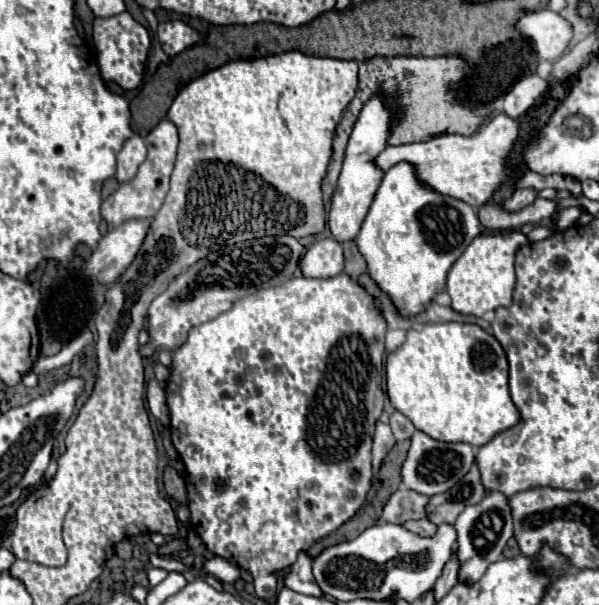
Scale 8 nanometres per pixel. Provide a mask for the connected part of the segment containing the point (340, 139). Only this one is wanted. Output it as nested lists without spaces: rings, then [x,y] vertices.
[[[451,55],[451,57],[391,57],[391,59],[389,57],[371,57],[371,59],[361,61],[357,95],[351,101],[351,105],[347,107],[343,121],[337,127],[337,133],[333,139],[333,157],[331,157],[329,173],[323,181],[323,199],[327,203],[331,201],[331,195],[333,195],[339,171],[341,171],[347,137],[351,135],[353,123],[359,117],[359,109],[371,97],[371,93],[377,91],[377,87],[383,93],[387,93],[389,103],[401,111],[401,119],[393,127],[389,145],[407,145],[407,143],[417,143],[417,141],[429,141],[431,137],[437,137],[443,133],[473,135],[487,117],[479,115],[479,121],[477,121],[475,111],[471,107],[463,105],[457,97],[459,85],[469,75],[469,71],[471,71],[469,63],[459,55]]]

